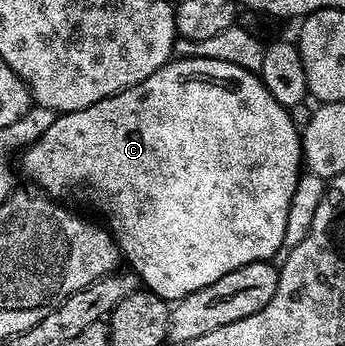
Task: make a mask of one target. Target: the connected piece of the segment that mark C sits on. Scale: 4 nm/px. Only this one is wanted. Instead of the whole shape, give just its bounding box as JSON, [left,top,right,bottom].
[22,55,304,301]

